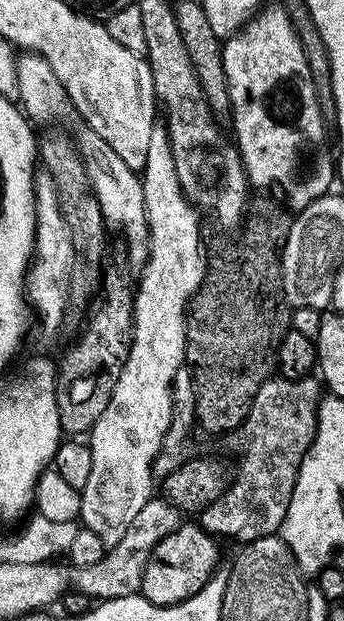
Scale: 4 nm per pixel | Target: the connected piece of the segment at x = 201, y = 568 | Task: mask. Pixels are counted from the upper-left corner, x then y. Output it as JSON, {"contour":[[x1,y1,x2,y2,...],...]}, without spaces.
{"contour":[[181,523,154,547,142,575,140,593,144,601,155,605,176,605,193,597,217,572,220,549,217,538,198,523]]}

